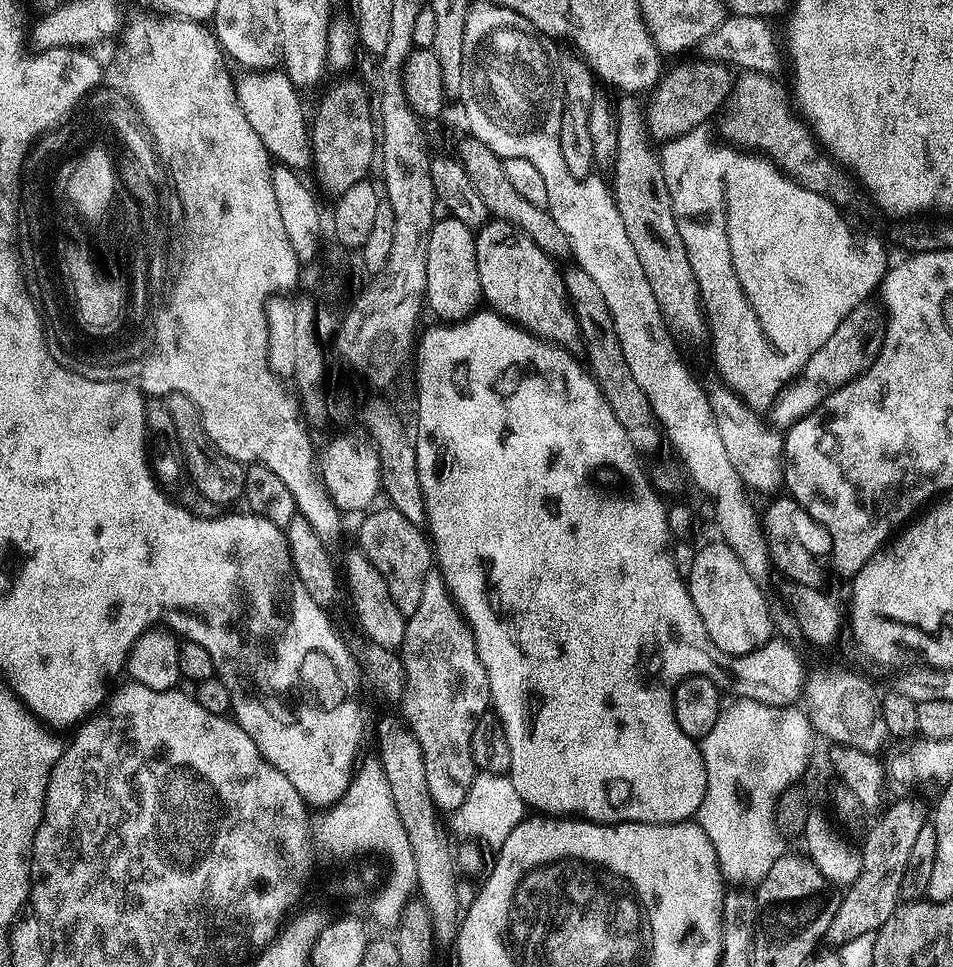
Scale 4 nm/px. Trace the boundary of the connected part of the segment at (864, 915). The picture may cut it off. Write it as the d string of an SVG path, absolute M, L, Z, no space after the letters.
M892 804L879 813L880 817L863 833L864 844L859 845L862 870L855 883L849 885L839 897L840 905L834 922L830 922L827 939L836 944L848 944L851 940L871 937L894 914L901 903L902 874L906 874L906 862L910 862L910 849L926 822L926 812L916 804Z

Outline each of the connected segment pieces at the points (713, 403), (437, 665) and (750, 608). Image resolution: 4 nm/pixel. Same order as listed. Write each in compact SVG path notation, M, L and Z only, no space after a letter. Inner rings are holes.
M708 384L706 393L710 410L716 419L718 434L726 446L726 454L742 482L753 493L772 492L784 483L784 437L775 427L763 424L761 413L749 408L727 384ZM756 491L756 492L755 492Z
M433 570L426 574L418 610L414 610L414 614L406 619L406 638L398 649L398 655L404 662L407 684L402 701L402 719L414 738L418 738L418 746L422 746L422 762L426 762L426 783L430 785L430 798L434 798L437 809L451 810L462 804L478 775L470 750L470 738L474 738L474 726L478 726L478 718L489 711L492 703L490 682L486 678L486 666L482 666L482 658L478 658L478 646L474 642L472 628L460 613L460 607L450 594L441 572Z
M723 542L696 548L694 566L686 577L688 593L710 634L710 642L731 656L745 656L773 639L772 616L761 585L742 566L738 554Z

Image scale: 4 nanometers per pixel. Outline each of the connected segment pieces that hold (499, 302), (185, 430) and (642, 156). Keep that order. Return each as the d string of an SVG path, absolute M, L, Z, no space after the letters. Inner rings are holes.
M489 219L480 225L476 232L474 254L478 264L478 282L483 303L499 316L506 316L513 324L520 325L541 340L550 340L561 346L575 345L579 332L567 297L564 295L564 282L553 261L534 243L526 233L504 220Z
M174 392L167 396L166 403L174 418L174 427L178 430L178 442L180 449L184 451L186 476L190 484L212 504L232 504L235 500L239 501L244 494L245 465L222 454L212 445L212 440L204 429L198 406L186 394Z
M624 94L614 107L617 130L616 160L610 169L610 187L616 197L618 214L626 226L626 238L638 254L638 262L646 273L646 282L654 290L654 298L667 320L669 329L684 336L705 335L706 321L700 298L700 287L686 254L686 242L678 230L676 211L672 209L670 190L666 186L664 165L648 128L646 108L635 95Z

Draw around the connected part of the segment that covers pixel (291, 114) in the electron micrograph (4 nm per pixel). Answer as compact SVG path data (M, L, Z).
M248 74L245 75L248 76L245 80L235 81L236 96L240 100L242 114L246 114L246 122L254 126L254 134L262 138L273 161L295 170L311 169L312 137L309 121L304 121L304 108L300 105L301 93L288 81L287 75L272 75L276 74Z

